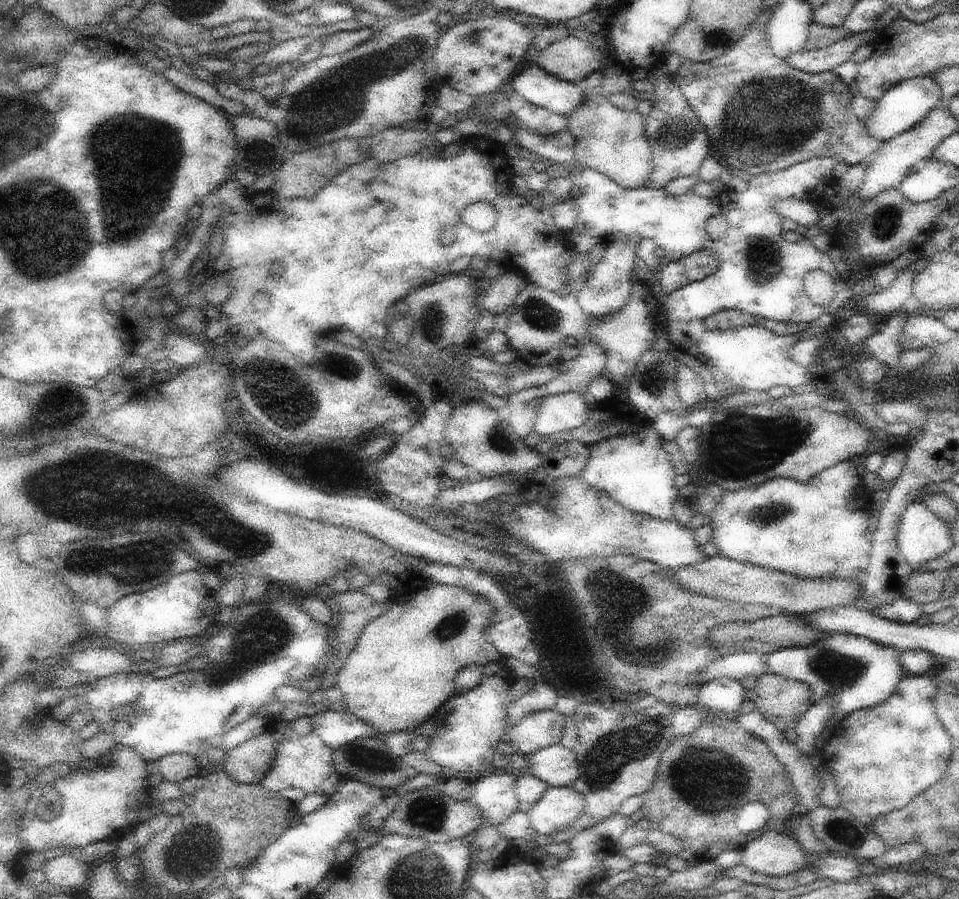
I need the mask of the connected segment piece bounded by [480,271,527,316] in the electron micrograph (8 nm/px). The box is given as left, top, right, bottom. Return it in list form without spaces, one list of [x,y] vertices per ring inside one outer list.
[[[514,271],[501,274],[499,278],[491,280],[486,294],[481,296],[481,306],[492,316],[509,312],[526,283],[526,280]]]

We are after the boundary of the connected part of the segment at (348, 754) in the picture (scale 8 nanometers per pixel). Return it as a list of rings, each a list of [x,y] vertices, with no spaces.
[[[362,737],[358,740],[344,744],[340,748],[334,750],[332,762],[336,768],[336,774],[345,780],[358,781],[368,786],[378,788],[391,788],[399,792],[401,788],[405,789],[405,782],[408,779],[414,778],[419,773],[402,757],[396,756],[391,748],[380,737]]]

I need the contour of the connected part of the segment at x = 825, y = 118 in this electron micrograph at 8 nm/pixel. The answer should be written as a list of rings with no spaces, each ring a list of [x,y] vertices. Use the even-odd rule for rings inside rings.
[[[768,5],[748,28],[748,32],[738,40],[738,44],[729,48],[722,56],[709,62],[694,62],[686,58],[671,76],[690,108],[704,124],[712,146],[718,150],[726,150],[726,162],[732,168],[744,168],[746,172],[754,174],[753,176],[758,176],[758,172],[788,170],[802,161],[821,156],[836,158],[838,162],[846,162],[850,166],[856,166],[864,160],[869,162],[883,142],[870,136],[866,124],[852,112],[850,102],[855,95],[853,88],[844,84],[834,71],[807,73],[792,68],[786,60],[774,56],[767,38],[770,12]]]

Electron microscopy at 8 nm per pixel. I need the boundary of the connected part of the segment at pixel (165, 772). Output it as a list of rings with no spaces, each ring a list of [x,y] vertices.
[[[172,753],[163,756],[158,762],[156,779],[166,780],[173,783],[181,783],[193,776],[198,775],[201,769],[199,757],[190,753]]]

